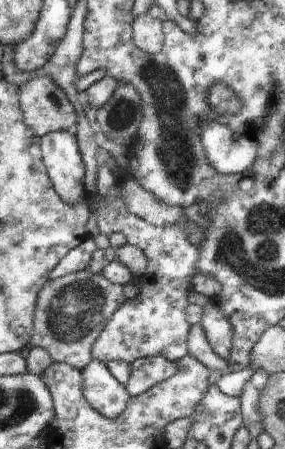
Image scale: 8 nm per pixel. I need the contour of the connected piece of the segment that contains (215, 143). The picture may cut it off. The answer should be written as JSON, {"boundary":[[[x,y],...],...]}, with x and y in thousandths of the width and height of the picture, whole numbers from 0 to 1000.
{"boundary":[[[758,269],[705,274],[705,316],[730,361],[789,390],[842,388],[888,367],[902,316]]]}

